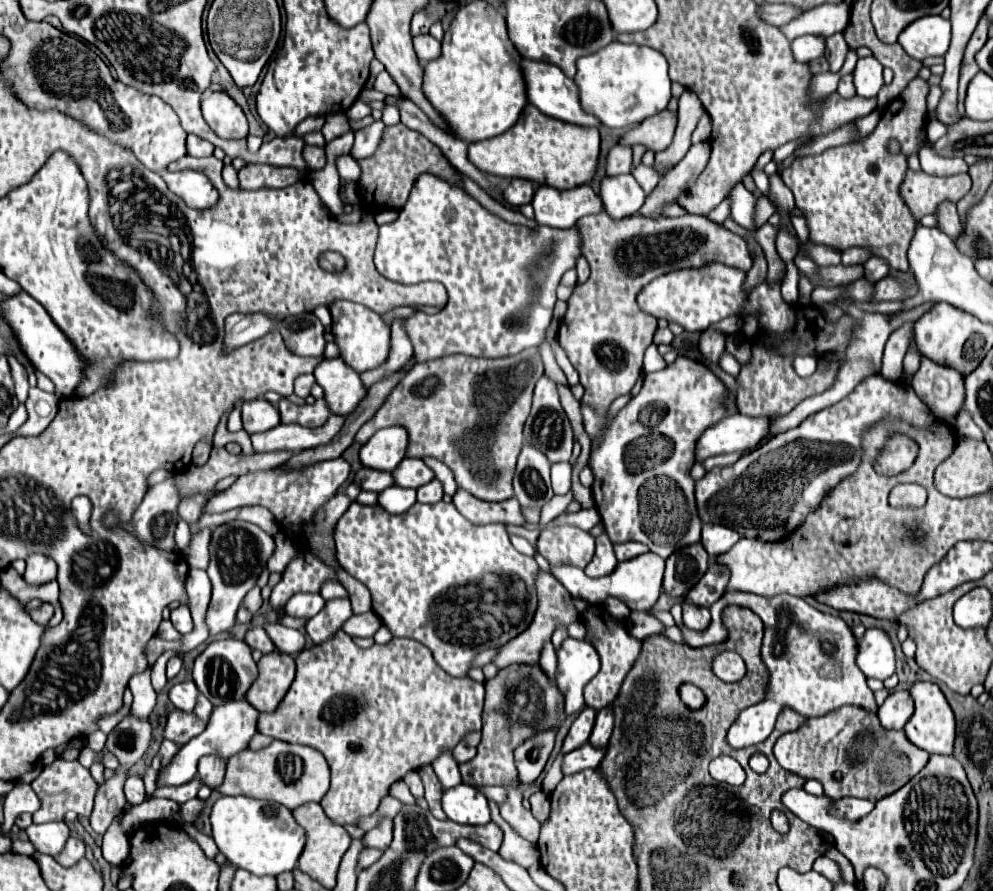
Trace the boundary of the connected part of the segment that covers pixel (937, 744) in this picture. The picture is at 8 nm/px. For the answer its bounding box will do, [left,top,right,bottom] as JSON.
[904,682,956,754]

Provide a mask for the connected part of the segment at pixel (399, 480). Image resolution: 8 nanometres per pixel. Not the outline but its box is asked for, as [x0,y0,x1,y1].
[392,458,434,488]

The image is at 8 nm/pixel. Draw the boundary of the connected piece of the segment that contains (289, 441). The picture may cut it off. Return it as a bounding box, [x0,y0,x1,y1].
[252,414,348,452]

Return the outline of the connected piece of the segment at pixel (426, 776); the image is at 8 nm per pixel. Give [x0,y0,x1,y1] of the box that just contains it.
[418,766,446,820]

